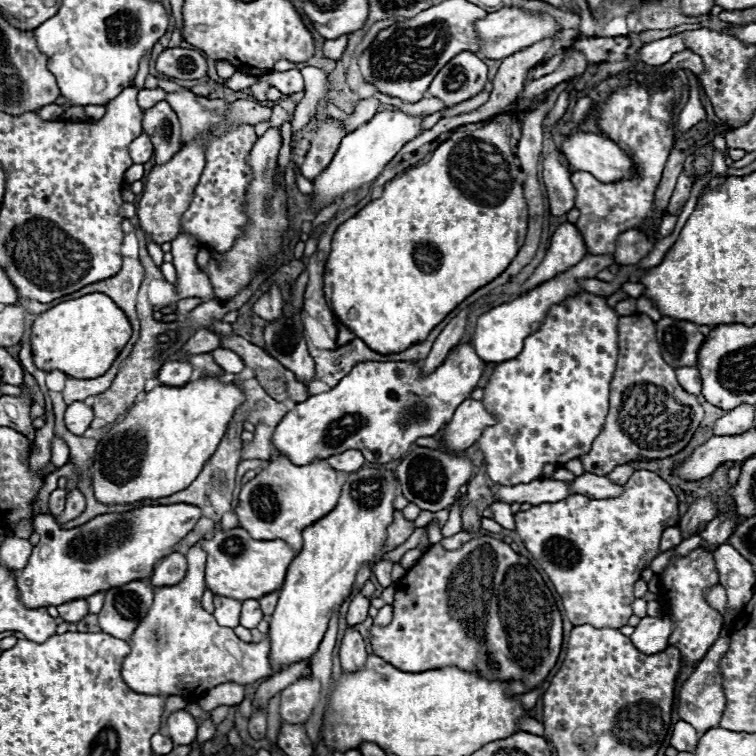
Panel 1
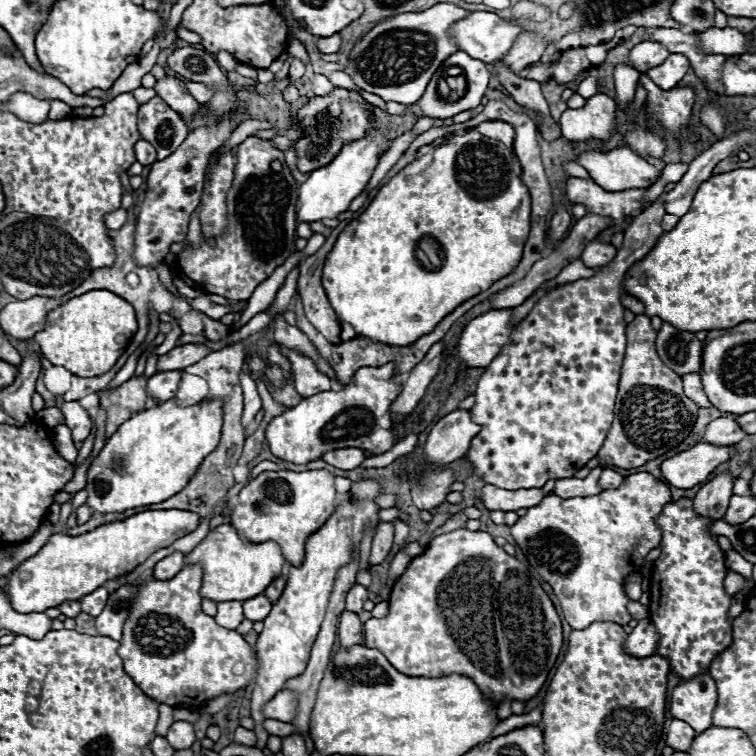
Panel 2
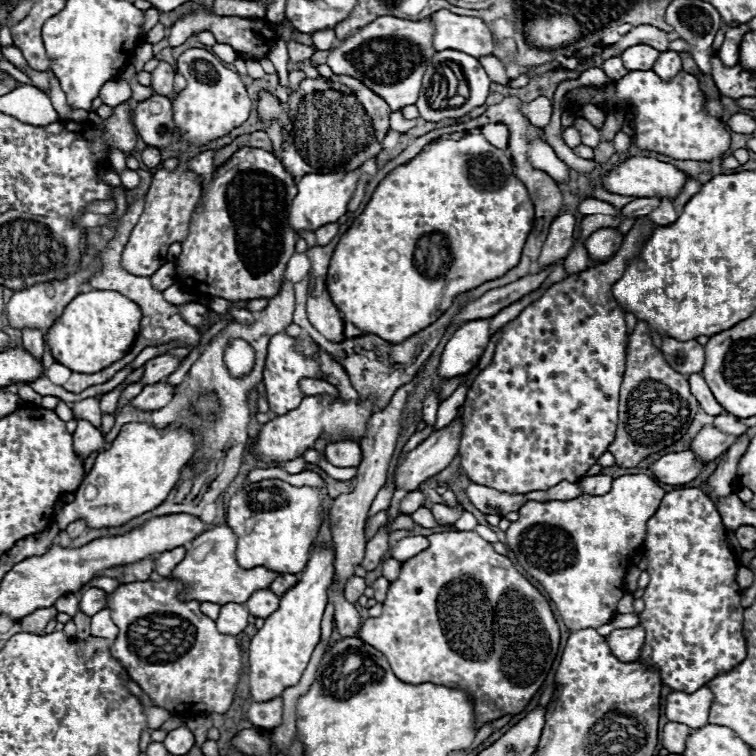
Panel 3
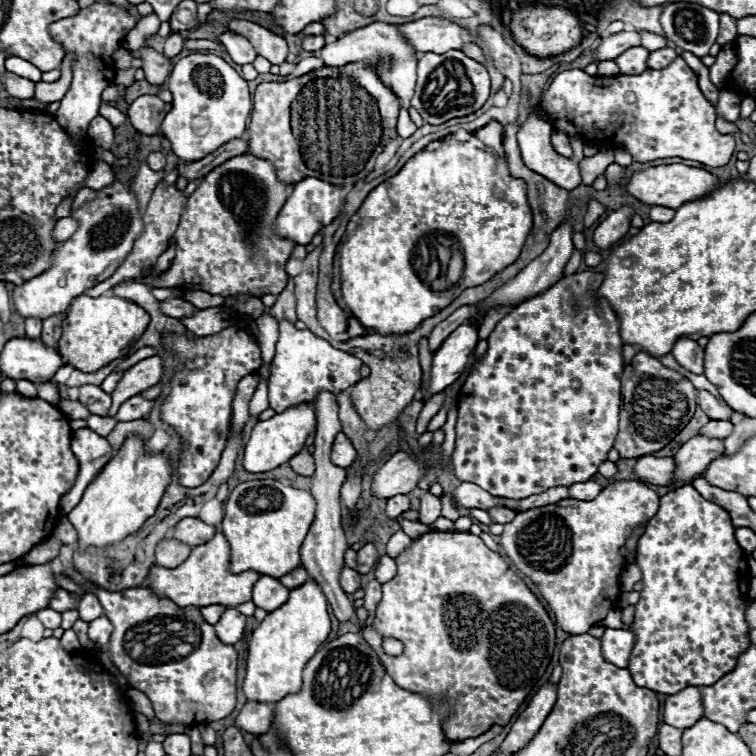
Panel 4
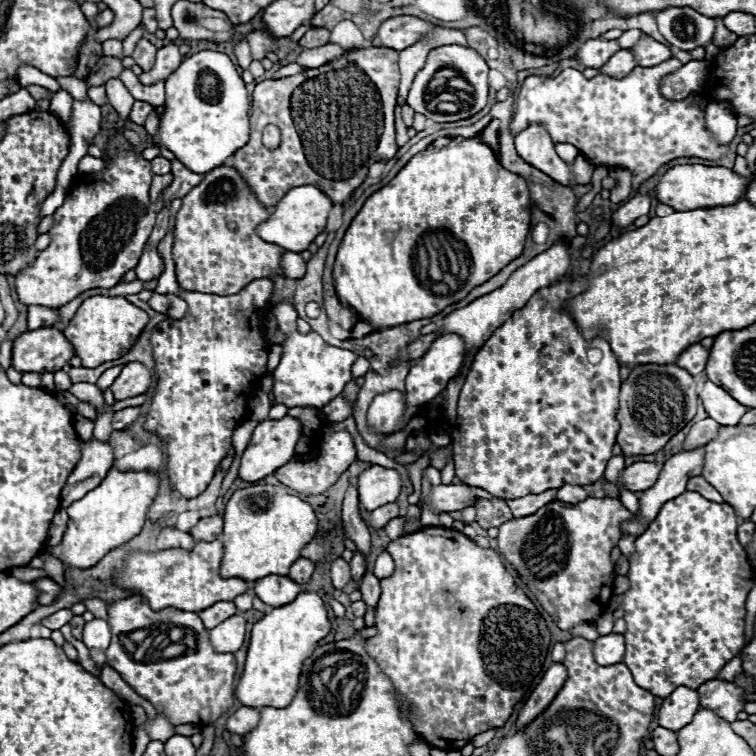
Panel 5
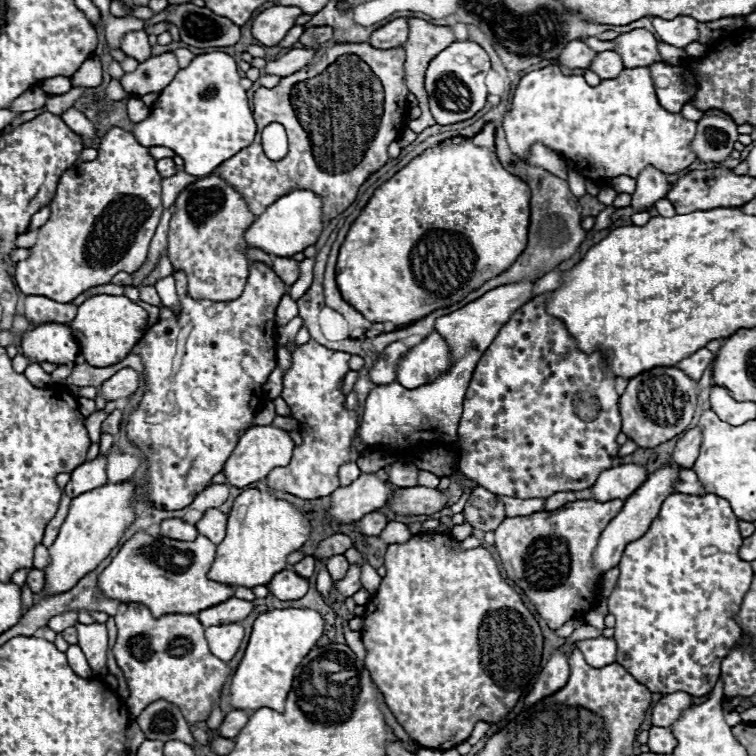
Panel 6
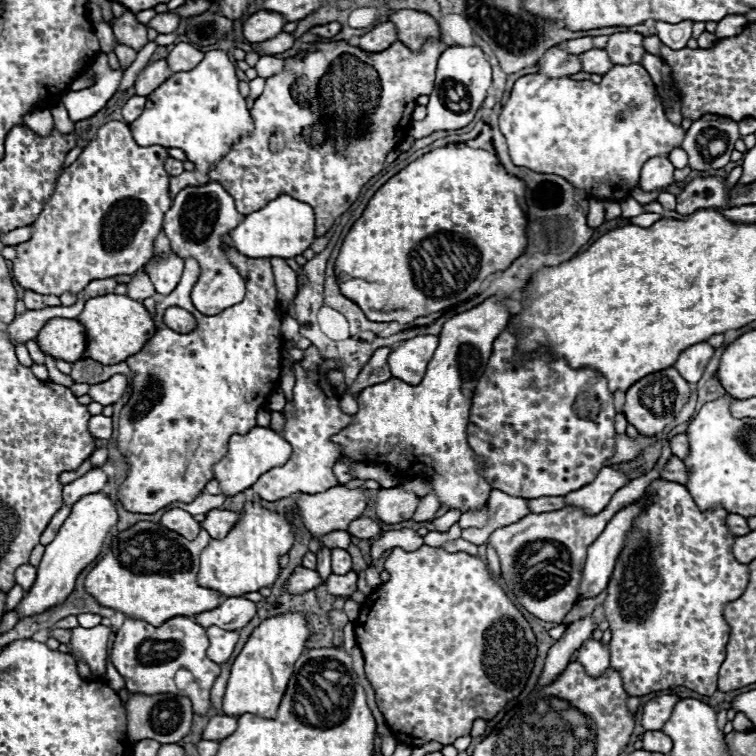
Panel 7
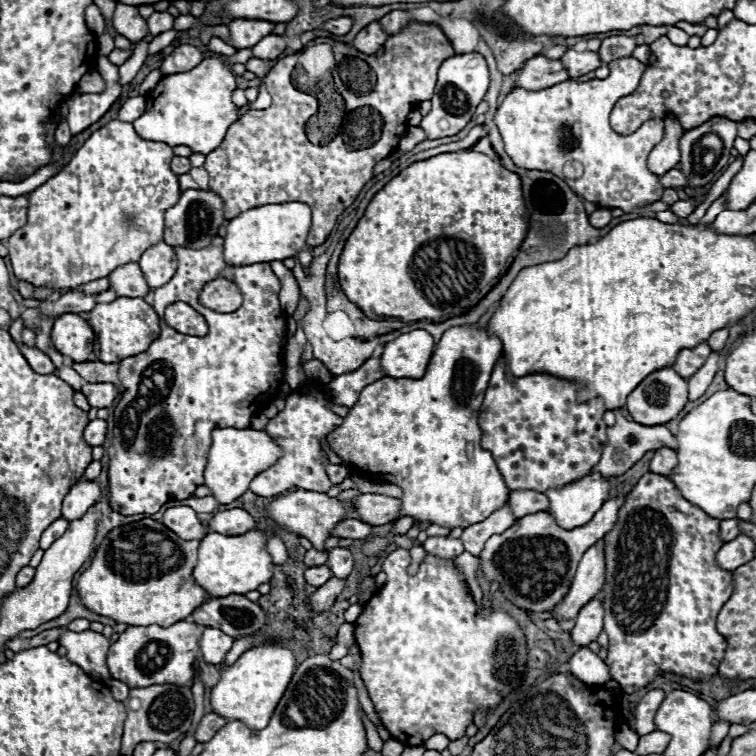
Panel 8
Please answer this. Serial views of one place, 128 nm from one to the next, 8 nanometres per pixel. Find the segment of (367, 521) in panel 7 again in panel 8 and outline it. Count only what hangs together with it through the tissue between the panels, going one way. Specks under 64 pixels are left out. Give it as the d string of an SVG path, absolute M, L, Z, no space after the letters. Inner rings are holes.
M348 518L348 520L340 522L332 530L332 536L352 538L352 540L366 540L370 534L372 534L372 526L366 524L366 522L362 522L362 520L356 520L356 518Z

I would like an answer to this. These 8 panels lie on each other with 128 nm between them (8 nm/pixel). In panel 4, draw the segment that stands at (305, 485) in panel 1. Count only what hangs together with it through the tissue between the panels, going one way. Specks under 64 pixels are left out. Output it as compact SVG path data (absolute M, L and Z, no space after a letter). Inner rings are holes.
M252 480L238 484L226 504L222 532L232 546L230 568L234 574L254 570L272 578L286 576L300 566L300 546L314 520L314 496L278 480ZM264 512L264 514L250 514Z

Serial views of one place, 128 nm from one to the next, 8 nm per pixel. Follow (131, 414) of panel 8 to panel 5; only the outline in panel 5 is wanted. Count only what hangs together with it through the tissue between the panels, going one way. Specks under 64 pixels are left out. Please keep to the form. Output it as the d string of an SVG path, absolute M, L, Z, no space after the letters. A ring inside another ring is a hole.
M268 278L252 280L238 294L226 296L224 300L212 300L212 294L188 292L184 290L184 300L188 302L188 316L184 320L164 320L152 332L154 360L158 386L152 394L152 406L144 428L162 438L168 450L168 476L170 486L184 498L198 496L214 478L220 462L232 446L232 430L246 420L248 400L254 394L254 384L262 378L268 362L268 344L262 338L262 316L270 310L266 308L272 296L274 284Z

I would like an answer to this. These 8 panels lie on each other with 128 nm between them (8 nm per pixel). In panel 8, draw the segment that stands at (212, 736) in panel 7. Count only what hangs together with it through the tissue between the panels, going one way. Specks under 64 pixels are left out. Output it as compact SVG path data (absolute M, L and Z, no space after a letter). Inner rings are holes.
M214 712L206 714L206 716L200 720L200 726L198 726L198 730L196 730L196 740L198 740L198 742L208 742L208 740L212 740L212 736L214 736L222 726L226 726L226 724L228 724L226 718L222 718L222 716L214 714Z

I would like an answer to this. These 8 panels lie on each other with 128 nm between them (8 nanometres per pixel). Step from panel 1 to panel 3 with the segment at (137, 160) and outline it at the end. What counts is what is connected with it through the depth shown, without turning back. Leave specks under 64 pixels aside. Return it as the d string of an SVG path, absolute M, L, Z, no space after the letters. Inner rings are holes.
M144 148L144 152L142 152L142 164L146 166L146 168L156 168L156 166L160 166L160 162L162 162L162 158L160 158L160 150L158 148Z

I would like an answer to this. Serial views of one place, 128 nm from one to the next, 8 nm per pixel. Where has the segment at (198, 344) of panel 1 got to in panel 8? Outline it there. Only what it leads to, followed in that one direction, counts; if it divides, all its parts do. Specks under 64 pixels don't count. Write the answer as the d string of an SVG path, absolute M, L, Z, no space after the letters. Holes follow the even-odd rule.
M112 382L84 384L80 392L88 398L90 406L94 406L94 408L108 408L108 406L112 406L112 402L118 396L118 388Z

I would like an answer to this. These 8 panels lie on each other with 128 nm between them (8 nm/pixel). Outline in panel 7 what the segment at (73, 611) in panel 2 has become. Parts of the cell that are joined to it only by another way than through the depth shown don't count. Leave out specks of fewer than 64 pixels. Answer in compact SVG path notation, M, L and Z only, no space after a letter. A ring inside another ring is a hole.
M26 564L26 566L20 566L20 568L16 570L16 582L18 582L24 590L30 590L32 584L34 584L34 580L36 580L36 568L34 568L34 566Z

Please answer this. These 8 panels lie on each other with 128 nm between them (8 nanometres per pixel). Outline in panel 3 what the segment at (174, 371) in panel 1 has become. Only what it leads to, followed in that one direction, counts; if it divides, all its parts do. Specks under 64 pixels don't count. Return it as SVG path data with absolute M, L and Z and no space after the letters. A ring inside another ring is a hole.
M154 382L142 388L142 392L132 400L132 404L136 404L136 408L148 408L148 410L160 410L168 404L168 400L172 400L174 396L174 386L172 384L164 384L164 382Z

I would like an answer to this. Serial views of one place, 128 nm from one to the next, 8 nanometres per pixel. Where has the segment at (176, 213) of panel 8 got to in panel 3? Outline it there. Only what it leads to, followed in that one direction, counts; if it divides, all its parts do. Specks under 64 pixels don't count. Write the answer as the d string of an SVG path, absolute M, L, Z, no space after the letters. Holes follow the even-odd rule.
M244 146L236 150L214 174L212 184L206 190L206 202L202 212L192 216L190 232L182 242L182 254L176 262L180 278L192 278L206 286L208 296L226 298L232 302L252 298L272 298L282 286L282 274L288 260L294 254L298 234L290 226L290 204L296 196L296 182L286 172L282 162L268 150Z

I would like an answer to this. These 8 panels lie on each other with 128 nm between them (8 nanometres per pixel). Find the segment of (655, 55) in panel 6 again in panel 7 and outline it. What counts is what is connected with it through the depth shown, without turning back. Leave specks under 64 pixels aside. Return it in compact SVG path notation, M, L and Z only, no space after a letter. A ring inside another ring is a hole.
M618 32L612 34L606 50L614 64L636 64L646 54L644 50L644 34L638 32Z

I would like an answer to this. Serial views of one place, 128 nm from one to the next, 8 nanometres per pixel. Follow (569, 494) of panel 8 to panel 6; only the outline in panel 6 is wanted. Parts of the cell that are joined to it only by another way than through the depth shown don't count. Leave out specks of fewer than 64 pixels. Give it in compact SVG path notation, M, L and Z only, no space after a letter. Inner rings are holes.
M622 464L616 468L608 468L604 470L598 480L596 486L592 486L592 494L594 500L626 500L630 494L634 494L644 482L648 480L648 472L644 470L644 466L638 464Z

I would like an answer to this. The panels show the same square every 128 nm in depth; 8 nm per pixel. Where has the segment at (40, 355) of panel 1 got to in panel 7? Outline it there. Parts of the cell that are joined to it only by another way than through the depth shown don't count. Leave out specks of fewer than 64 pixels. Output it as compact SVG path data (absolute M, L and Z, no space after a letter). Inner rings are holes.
M104 294L86 300L82 314L78 316L80 324L86 328L86 352L88 358L100 364L118 364L128 356L140 352L140 348L150 340L154 332L154 322L142 302L132 300L120 294Z

